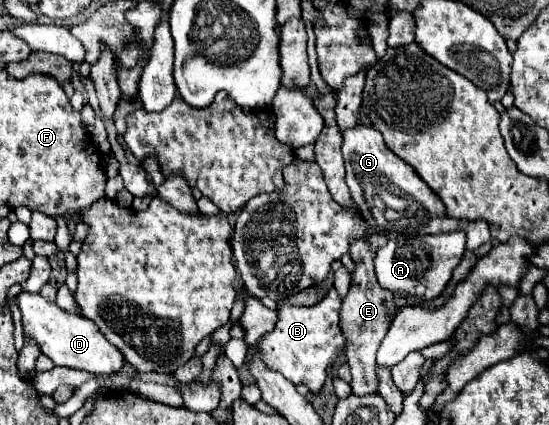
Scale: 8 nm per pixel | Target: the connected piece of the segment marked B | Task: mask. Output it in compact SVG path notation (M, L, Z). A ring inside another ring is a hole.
M330 289L322 301L310 307L282 305L278 309L276 327L258 345L262 361L270 369L282 373L294 385L302 383L314 391L322 389L328 375L328 367L344 351L344 333L338 325L340 305L342 299L336 289Z

